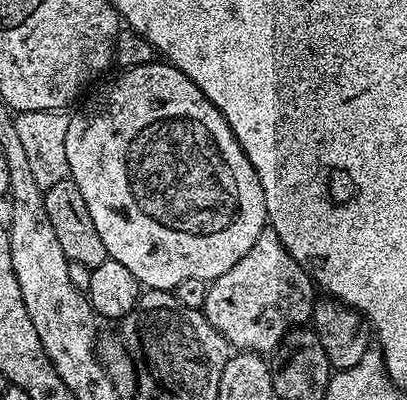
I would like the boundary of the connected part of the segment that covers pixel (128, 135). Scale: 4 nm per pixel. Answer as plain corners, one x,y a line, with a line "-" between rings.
156,60
144,66
133,66
119,72
119,75
80,112
74,115
69,124
69,132
65,136
65,156
69,159
68,175
81,188
81,196
85,196
85,204
89,208
89,216
93,216
93,225
101,236
101,244
105,244
107,257
117,260
117,264
125,264
133,276
137,276
140,287
148,290
174,291
181,280
201,280
210,284
217,276
225,276
249,248
253,248
257,236
261,236
263,230
268,229
267,209
265,208
265,192
261,192
261,184
257,180
257,172
253,164
245,156
237,136
229,128
225,116
212,104
181,72
176,66
172,66
166,60

